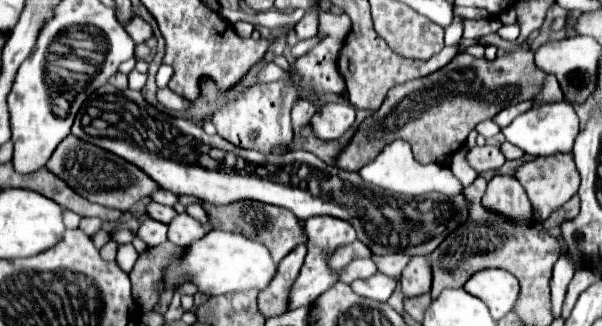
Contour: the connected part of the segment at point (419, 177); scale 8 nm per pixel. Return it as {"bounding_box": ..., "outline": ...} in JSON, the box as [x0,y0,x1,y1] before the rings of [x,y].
{"bounding_box":[359,140,463,196],"outline":[[[395,140],[395,142],[387,144],[373,162],[369,162],[367,166],[363,166],[359,170],[359,174],[367,184],[373,184],[373,186],[379,186],[383,190],[403,194],[403,196],[421,196],[427,192],[443,192],[447,196],[457,196],[463,190],[461,182],[455,178],[455,174],[451,172],[449,166],[419,164],[411,156],[409,142],[405,142],[405,140]]]}

